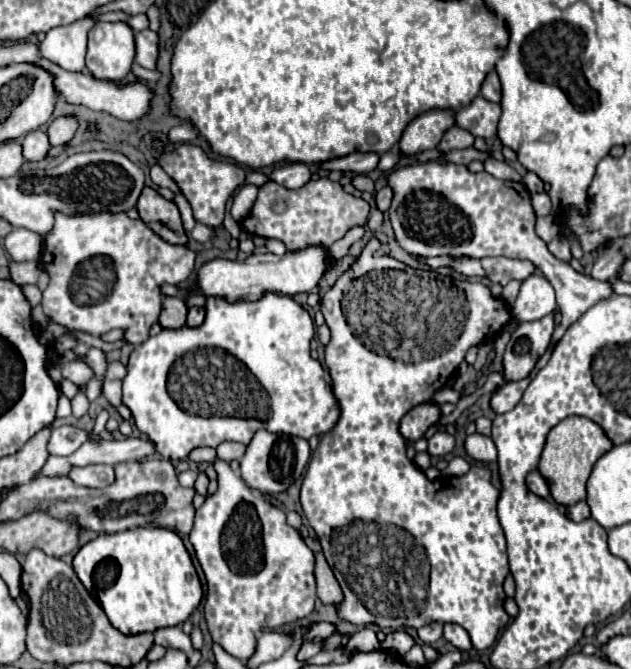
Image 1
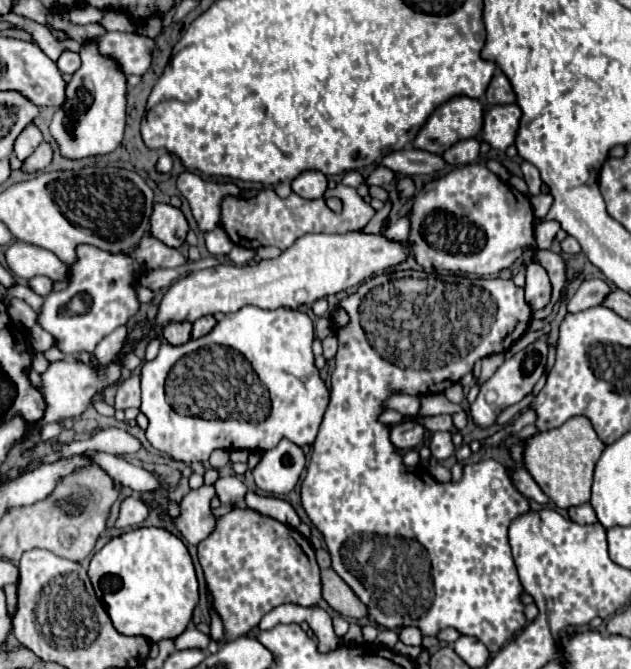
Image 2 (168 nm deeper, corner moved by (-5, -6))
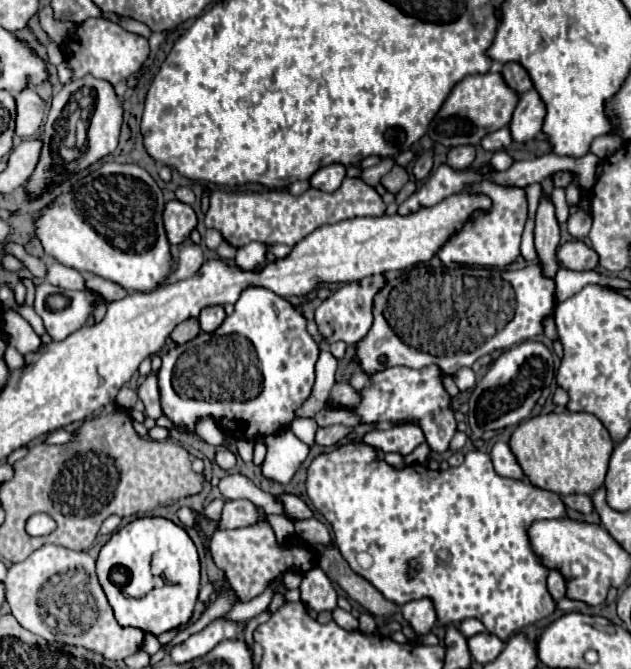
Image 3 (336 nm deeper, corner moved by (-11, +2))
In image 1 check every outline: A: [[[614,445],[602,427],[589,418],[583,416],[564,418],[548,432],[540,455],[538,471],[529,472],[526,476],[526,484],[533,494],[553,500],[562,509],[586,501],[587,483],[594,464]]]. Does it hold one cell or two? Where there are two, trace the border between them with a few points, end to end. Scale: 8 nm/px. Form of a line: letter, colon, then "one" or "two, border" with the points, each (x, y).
A: two, border (539, 470), (548, 486), (550, 498)

